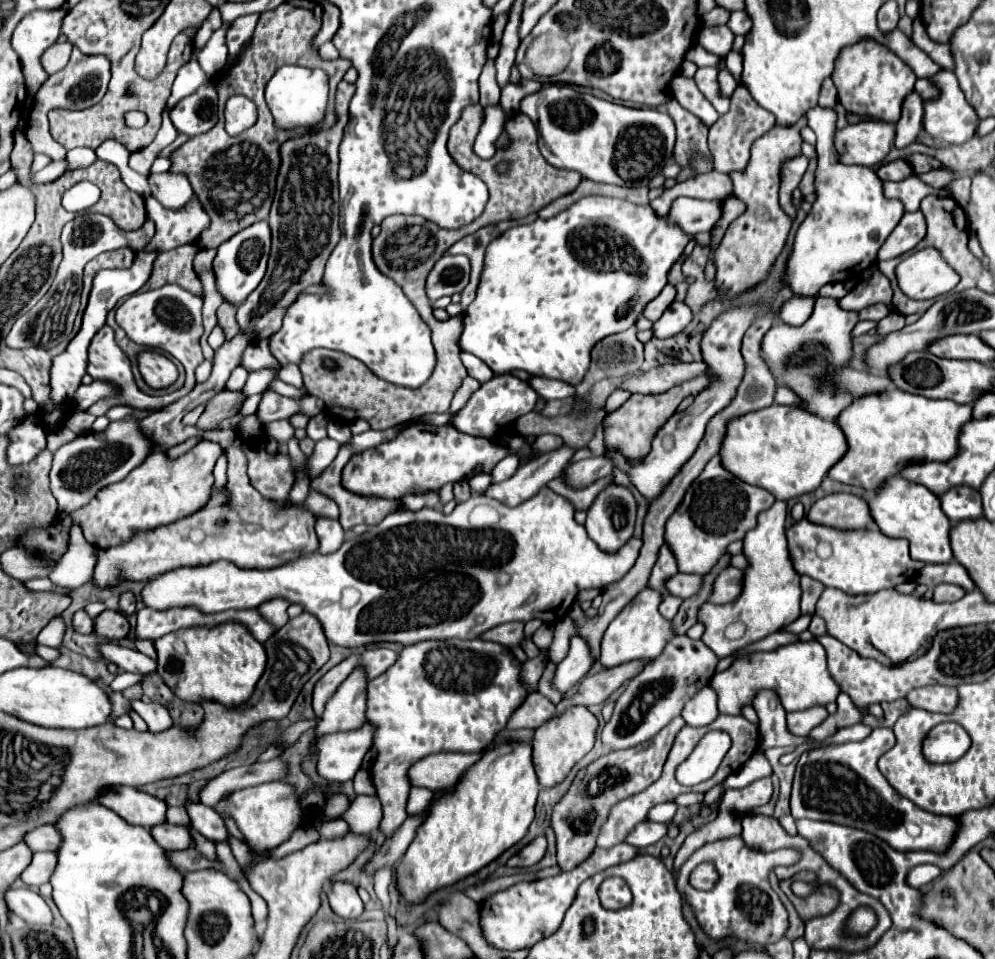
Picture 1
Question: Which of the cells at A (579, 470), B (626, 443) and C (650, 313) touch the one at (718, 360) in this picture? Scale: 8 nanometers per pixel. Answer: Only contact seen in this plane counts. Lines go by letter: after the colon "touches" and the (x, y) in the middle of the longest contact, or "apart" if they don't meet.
A: touches (612, 459)
B: touches (653, 438)
C: apart

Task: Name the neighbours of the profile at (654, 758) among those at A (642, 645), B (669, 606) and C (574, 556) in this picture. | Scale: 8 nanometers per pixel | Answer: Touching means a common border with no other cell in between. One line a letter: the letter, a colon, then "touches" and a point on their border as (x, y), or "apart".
A: apart
B: apart
C: apart

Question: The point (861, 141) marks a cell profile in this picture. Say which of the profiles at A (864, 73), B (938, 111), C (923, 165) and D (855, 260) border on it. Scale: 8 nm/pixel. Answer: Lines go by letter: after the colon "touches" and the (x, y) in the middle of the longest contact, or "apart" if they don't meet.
A: touches (883, 120)
B: apart
C: apart
D: touches (842, 160)

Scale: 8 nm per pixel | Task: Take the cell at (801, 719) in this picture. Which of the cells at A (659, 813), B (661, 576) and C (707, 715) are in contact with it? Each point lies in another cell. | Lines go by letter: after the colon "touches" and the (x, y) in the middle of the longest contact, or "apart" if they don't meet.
A: apart
B: apart
C: apart

